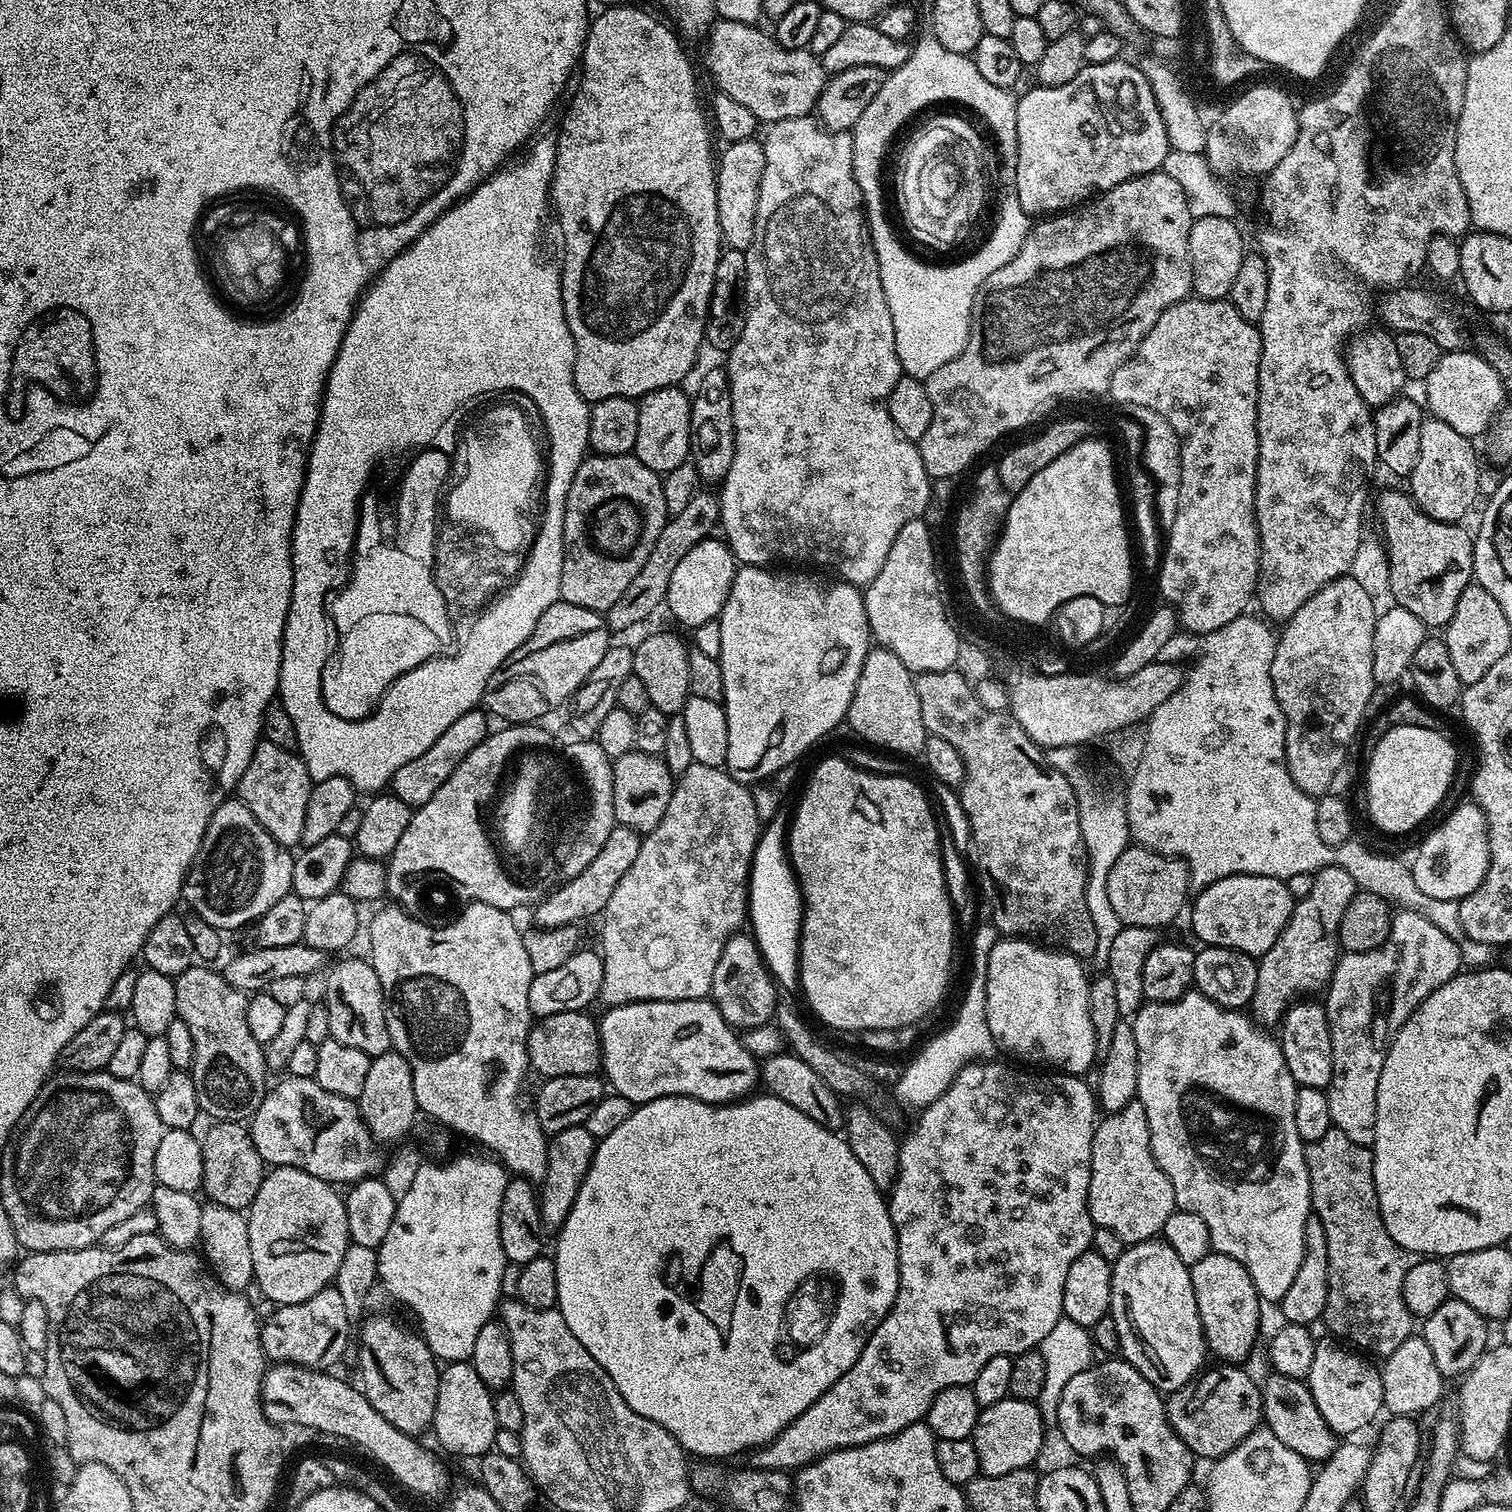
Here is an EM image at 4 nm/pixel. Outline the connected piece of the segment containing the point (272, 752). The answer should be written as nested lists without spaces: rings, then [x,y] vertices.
[[[261,739],[240,779],[238,799],[283,848],[292,850],[300,844],[302,826],[306,826],[306,802],[310,802],[313,783],[299,754]]]

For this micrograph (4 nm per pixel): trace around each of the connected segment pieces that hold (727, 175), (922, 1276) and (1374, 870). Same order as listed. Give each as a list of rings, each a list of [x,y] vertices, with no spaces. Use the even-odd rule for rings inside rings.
[[[753,138],[723,145],[724,153],[719,153],[716,165],[716,201],[718,202],[718,226],[720,227],[720,239],[725,245],[734,250],[748,251],[748,247],[754,242],[754,226],[758,214],[758,190],[762,186],[762,173],[766,171],[766,154],[763,143]]]
[[[973,1062],[967,1064],[950,1082],[950,1086],[934,1102],[919,1109],[916,1125],[908,1132],[908,1137],[900,1140],[898,1154],[898,1172],[896,1180],[887,1197],[888,1213],[896,1227],[898,1238],[898,1294],[894,1298],[894,1306],[882,1318],[882,1322],[870,1334],[862,1354],[790,1426],[786,1426],[772,1440],[771,1444],[761,1447],[755,1453],[755,1467],[779,1468],[781,1470],[799,1470],[806,1464],[819,1460],[835,1448],[850,1448],[854,1444],[869,1444],[887,1436],[896,1436],[906,1426],[919,1424],[927,1417],[934,1398],[942,1390],[950,1386],[971,1386],[974,1378],[978,1378],[978,1370],[990,1362],[990,1358],[999,1356],[1021,1356],[1023,1352],[1039,1349],[1042,1338],[1054,1330],[1054,1322],[1062,1319],[1062,1290],[1066,1290],[1066,1274],[1070,1274],[1070,1266],[1080,1255],[1092,1247],[1094,1225],[1088,1213],[1088,1187],[1090,1186],[1090,1154],[1092,1139],[1098,1123],[1098,1101],[1095,1091],[1087,1079],[1070,1076],[1059,1070],[1049,1071],[1048,1076],[1039,1076],[1039,1071],[1019,1072],[1016,1068],[1007,1068],[1004,1064],[988,1064],[992,1062]]]
[[[1354,838],[1339,848],[1332,848],[1329,845],[1324,847],[1324,852],[1332,851],[1332,862],[1324,860],[1324,863],[1326,865],[1342,866],[1354,878],[1357,889],[1378,894],[1379,897],[1405,911],[1422,914],[1428,922],[1433,923],[1434,926],[1452,939],[1458,940],[1464,936],[1461,926],[1459,901],[1452,900],[1452,912],[1448,912],[1448,908],[1444,908],[1444,904],[1449,904],[1451,900],[1433,898],[1419,890],[1417,882],[1414,881],[1411,867],[1405,861],[1403,863],[1398,858],[1372,852],[1358,840]]]

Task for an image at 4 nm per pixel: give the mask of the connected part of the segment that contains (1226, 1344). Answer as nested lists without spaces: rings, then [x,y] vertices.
[[[1211,1251],[1206,1258],[1202,1258],[1202,1262],[1191,1265],[1190,1271],[1207,1351],[1211,1355],[1213,1352],[1217,1361],[1239,1365],[1256,1344],[1262,1307],[1254,1282],[1250,1274],[1246,1274],[1246,1266],[1226,1254]]]

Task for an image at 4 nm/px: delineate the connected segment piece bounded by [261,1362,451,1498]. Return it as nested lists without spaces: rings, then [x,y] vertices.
[[[273,1363],[264,1373],[261,1388],[268,1420],[277,1426],[304,1426],[318,1434],[324,1432],[342,1438],[368,1452],[410,1491],[428,1498],[446,1496],[451,1489],[450,1474],[443,1462],[422,1448],[415,1437],[391,1426],[374,1410],[359,1387],[352,1387],[332,1374],[328,1370],[299,1368],[297,1364]]]

